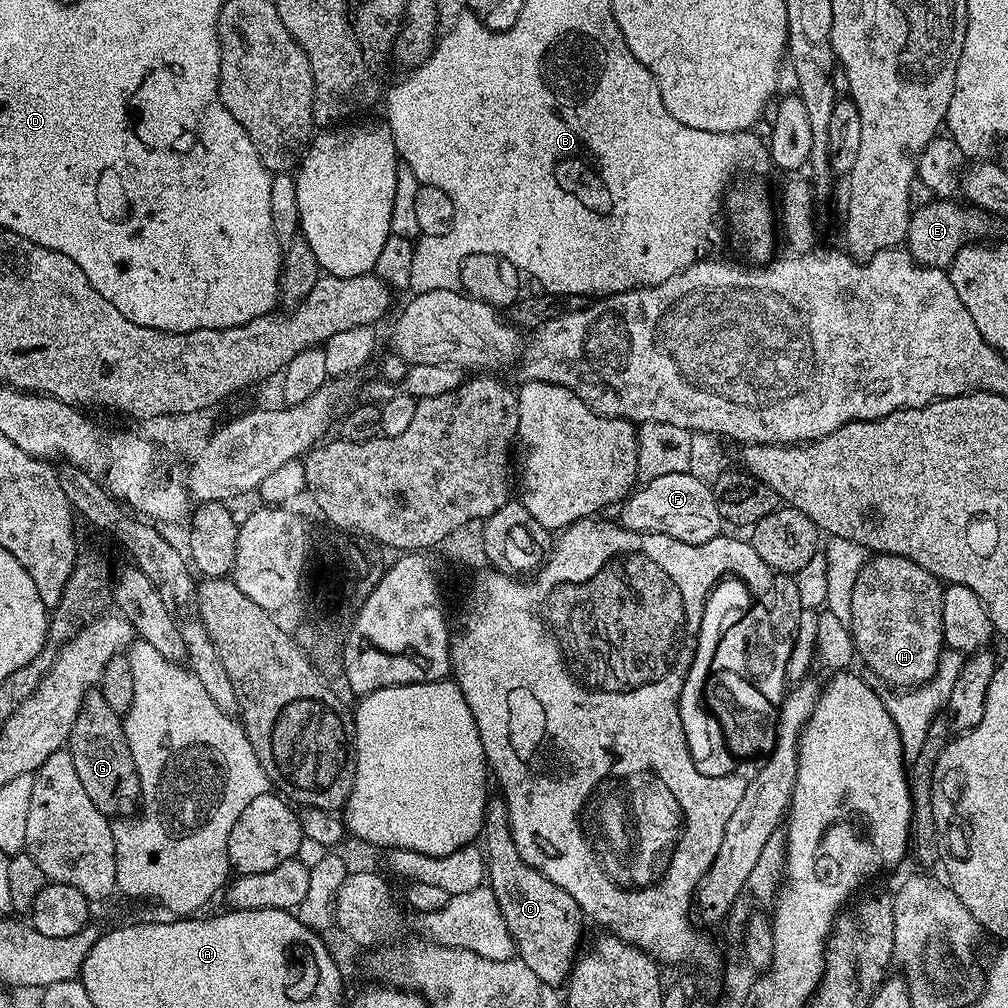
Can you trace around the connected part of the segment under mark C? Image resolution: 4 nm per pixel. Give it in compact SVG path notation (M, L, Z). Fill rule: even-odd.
M503 798L489 799L484 811L482 829L483 851L486 853L486 884L498 898L498 910L506 918L508 933L516 943L516 956L523 964L530 966L542 982L560 986L568 979L574 961L577 959L576 947L584 932L586 915L570 894L562 886L554 886L550 878L538 874L518 854L510 830L510 814Z

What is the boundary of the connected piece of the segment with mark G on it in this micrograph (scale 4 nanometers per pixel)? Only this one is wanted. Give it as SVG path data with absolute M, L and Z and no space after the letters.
M93 690L85 696L78 710L78 718L74 718L74 726L68 735L66 750L74 758L74 770L78 770L78 779L86 795L94 806L98 806L103 816L128 818L137 811L140 778L124 733L124 721L121 713L111 709L99 691Z

